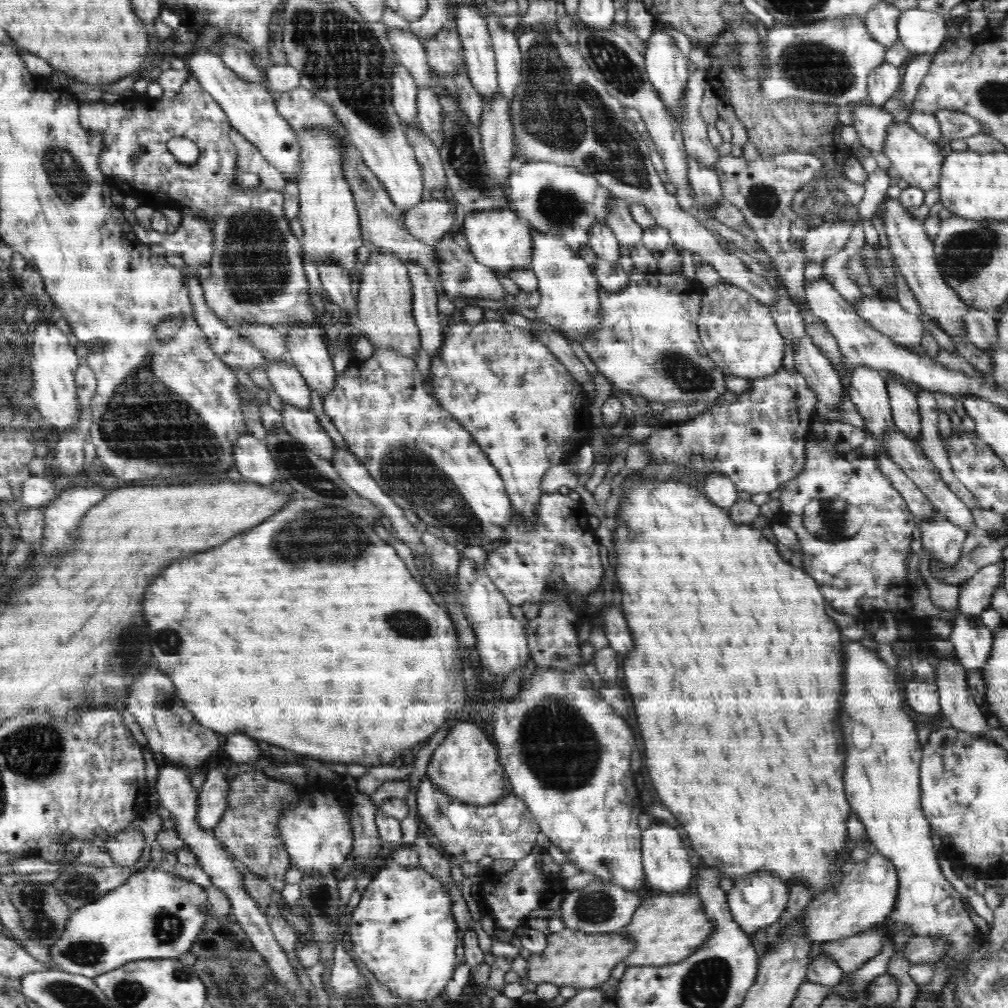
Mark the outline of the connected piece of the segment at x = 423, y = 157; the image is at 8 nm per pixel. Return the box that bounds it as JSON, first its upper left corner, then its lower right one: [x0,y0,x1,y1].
[404,125,450,191]

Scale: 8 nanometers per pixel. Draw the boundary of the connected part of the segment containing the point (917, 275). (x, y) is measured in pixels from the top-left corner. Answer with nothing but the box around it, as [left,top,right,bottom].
[880,200,969,336]

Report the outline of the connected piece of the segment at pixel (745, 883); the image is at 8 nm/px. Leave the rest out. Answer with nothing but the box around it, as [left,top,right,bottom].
[727,871,788,935]

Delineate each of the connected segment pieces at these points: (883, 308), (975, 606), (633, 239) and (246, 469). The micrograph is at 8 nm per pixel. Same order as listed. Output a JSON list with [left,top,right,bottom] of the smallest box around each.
[[853,296,927,345],[959,563,1003,618],[605,199,644,249],[234,433,279,484]]

